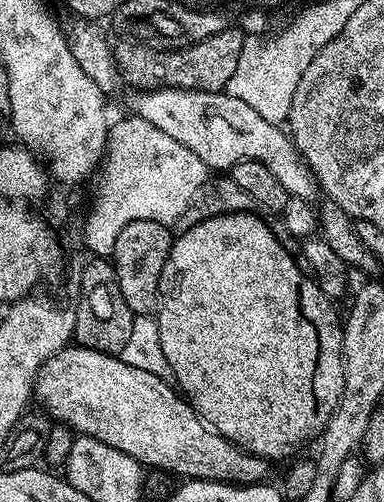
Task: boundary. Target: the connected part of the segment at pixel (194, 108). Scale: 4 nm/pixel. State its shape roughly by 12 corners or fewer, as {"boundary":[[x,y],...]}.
{"boundary":[[140,90],[131,111],[226,172],[320,187],[279,124],[223,92]]}

